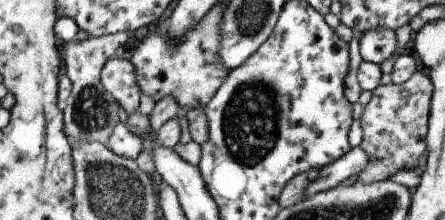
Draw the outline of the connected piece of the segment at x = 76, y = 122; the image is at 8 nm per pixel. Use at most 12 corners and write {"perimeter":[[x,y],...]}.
{"perimeter":[[126,33],[58,45],[71,84],[62,130],[104,144],[118,104],[99,74]]}

